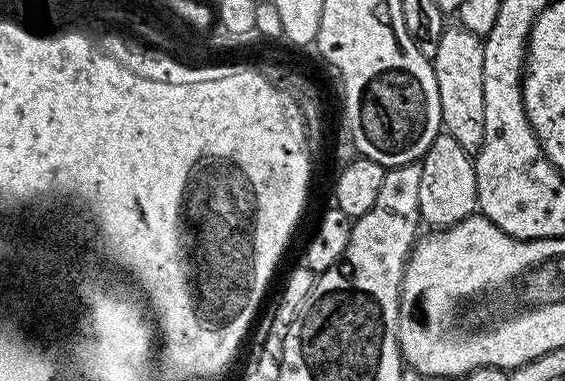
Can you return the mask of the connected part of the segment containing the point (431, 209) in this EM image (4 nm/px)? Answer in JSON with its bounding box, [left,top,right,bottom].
[417,133,479,229]

